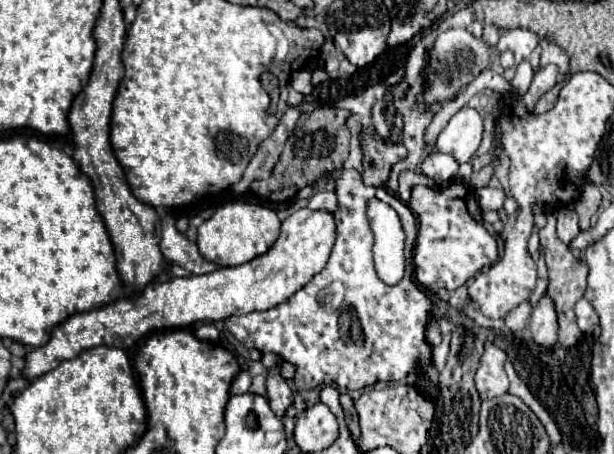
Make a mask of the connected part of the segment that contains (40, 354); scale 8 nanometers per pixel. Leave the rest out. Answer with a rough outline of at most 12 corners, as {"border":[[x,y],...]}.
{"border":[[327,210],[265,254],[79,312],[25,358],[33,380],[99,344],[269,310],[329,260]]}

